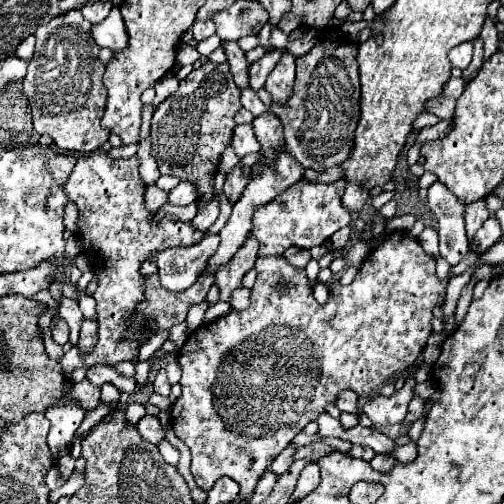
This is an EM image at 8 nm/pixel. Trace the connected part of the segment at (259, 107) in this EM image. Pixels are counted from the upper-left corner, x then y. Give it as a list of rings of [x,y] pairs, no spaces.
[[[244,88],[242,90],[242,106],[246,108],[246,110],[250,110],[254,116],[260,116],[260,114],[264,114],[268,108],[264,106],[264,102],[250,90],[250,88]]]

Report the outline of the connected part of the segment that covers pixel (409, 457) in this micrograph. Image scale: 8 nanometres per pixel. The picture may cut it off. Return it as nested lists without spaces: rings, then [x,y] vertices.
[[[410,442],[406,446],[398,446],[398,448],[394,448],[394,452],[390,452],[390,456],[394,456],[402,464],[408,464],[416,458],[416,444]]]

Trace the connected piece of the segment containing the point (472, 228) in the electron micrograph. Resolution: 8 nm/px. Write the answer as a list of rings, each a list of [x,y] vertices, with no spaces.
[[[476,200],[472,204],[468,204],[466,208],[466,234],[468,238],[474,238],[476,230],[484,224],[484,220],[490,216],[488,208],[486,208],[486,202],[484,200]]]

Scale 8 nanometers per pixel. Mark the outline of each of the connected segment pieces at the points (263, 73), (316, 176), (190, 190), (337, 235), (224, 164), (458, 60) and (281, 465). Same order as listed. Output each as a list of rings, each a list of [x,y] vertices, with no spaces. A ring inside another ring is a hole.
[[[284,50],[266,52],[258,62],[252,64],[252,68],[248,70],[248,76],[250,76],[250,86],[254,88],[254,92],[258,92],[264,86],[264,80],[272,72],[272,68],[278,64],[278,60],[280,60],[282,54],[284,54]]]
[[[332,168],[328,172],[312,172],[312,170],[306,170],[304,176],[308,180],[316,180],[316,182],[336,182],[336,180],[344,180],[346,178],[346,172],[342,168]]]
[[[180,182],[174,190],[170,190],[168,202],[176,204],[176,206],[186,206],[186,204],[196,202],[196,184],[192,184],[192,182]]]
[[[346,226],[335,232],[329,239],[329,247],[332,249],[341,249],[344,248],[350,241],[352,228]]]
[[[229,145],[224,153],[222,154],[222,158],[220,164],[218,166],[218,170],[214,179],[214,189],[216,192],[221,192],[223,190],[224,180],[226,179],[226,174],[234,168],[239,163],[239,157],[236,155],[233,147]]]
[[[464,42],[464,44],[456,46],[456,48],[452,48],[448,58],[450,58],[450,64],[454,68],[460,68],[460,70],[468,68],[468,64],[472,60],[472,42]]]
[[[290,444],[274,462],[272,462],[272,466],[268,466],[268,472],[284,472],[286,468],[290,468],[290,464],[292,464],[292,456],[294,456],[294,450],[296,450],[296,446],[294,444]]]

